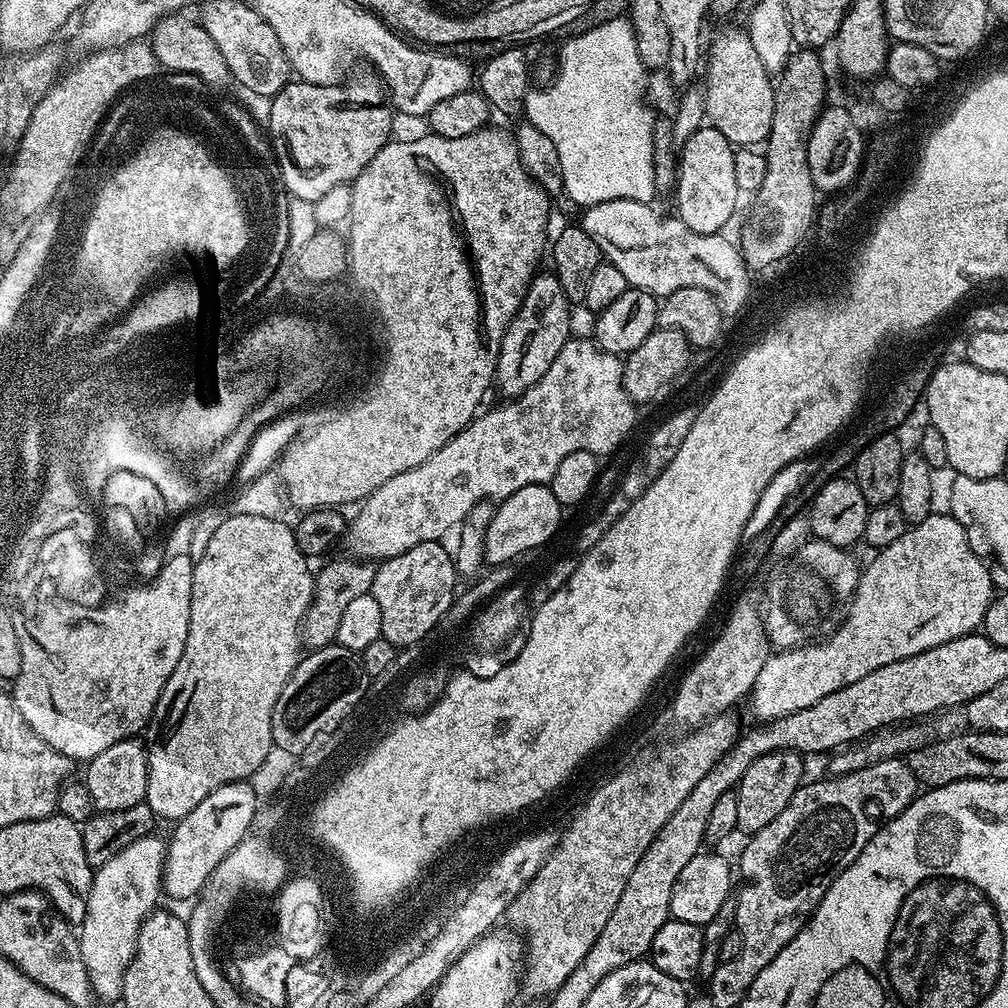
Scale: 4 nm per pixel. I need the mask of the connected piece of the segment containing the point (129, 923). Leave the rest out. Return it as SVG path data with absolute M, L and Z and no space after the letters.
M153 834L146 838L138 838L138 842L130 842L130 846L126 846L126 850L120 850L118 854L114 854L114 858L110 858L110 862L95 869L84 922L78 928L82 962L86 966L86 974L90 978L95 999L119 1001L123 997L126 970L136 953L140 927L143 926L144 920L148 916L157 911L159 904L156 903L162 900L164 859L167 853L168 845L165 837Z

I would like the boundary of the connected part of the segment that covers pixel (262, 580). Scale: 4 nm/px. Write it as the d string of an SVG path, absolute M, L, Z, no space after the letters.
M232 512L225 515L221 519L220 525L206 543L204 549L199 553L198 559L193 563L194 582L190 590L190 630L186 634L186 650L182 650L182 658L178 658L178 666L174 666L174 674L170 674L170 678L166 682L166 686L162 690L162 694L158 698L156 708L152 712L152 719L148 721L146 729L146 747L148 749L148 785L146 786L146 802L150 806L150 810L154 810L154 814L161 821L169 820L175 822L181 820L186 814L190 814L190 810L194 810L194 806L198 806L198 802L202 802L202 798L206 798L206 794L214 794L214 790L218 790L218 786L226 786L230 782L238 782L239 780L248 780L252 775L263 766L268 760L268 755L274 752L272 742L272 715L274 714L274 706L278 702L278 694L282 694L282 690L286 686L286 682L294 674L297 664L302 659L302 641L300 639L300 623L304 620L304 615L308 613L308 608L312 604L312 589L314 587L314 572L313 569L308 569L310 564L309 557L302 554L302 550L298 550L298 542L296 534L291 523L287 524L284 518L276 519L274 517L262 517L252 513Z

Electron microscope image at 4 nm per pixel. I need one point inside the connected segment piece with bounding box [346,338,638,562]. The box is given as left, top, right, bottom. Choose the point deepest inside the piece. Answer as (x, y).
(580, 403)

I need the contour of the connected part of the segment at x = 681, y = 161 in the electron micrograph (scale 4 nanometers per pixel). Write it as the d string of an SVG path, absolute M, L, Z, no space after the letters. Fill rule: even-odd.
M711 126L700 128L678 152L678 171L674 176L678 217L698 234L714 235L725 231L728 219L736 212L736 199L741 199L738 182L734 182L736 148Z

